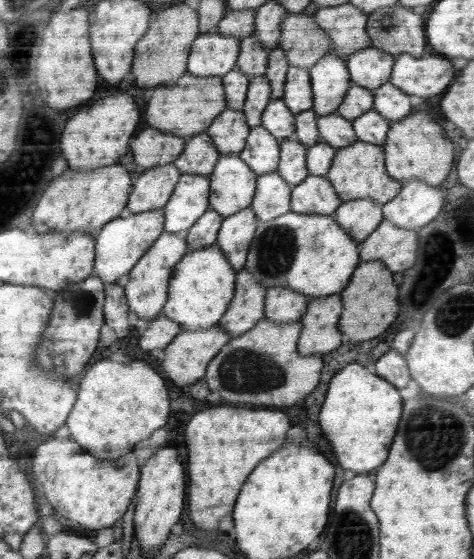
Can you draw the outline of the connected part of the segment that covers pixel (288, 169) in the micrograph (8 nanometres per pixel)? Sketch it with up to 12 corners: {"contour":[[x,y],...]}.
{"contour":[[280,141],[276,171],[295,187],[308,177],[308,146]]}

